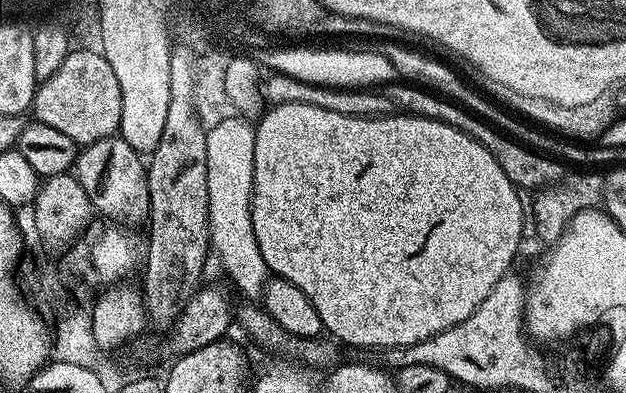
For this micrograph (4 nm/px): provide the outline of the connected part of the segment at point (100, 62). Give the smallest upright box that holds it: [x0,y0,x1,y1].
[31,52,121,146]

